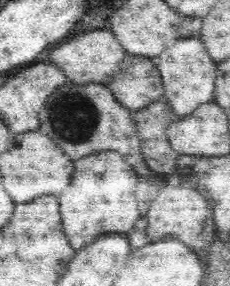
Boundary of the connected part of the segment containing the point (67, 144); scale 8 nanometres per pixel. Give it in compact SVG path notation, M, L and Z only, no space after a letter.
M68 81L64 87L58 87L58 91L50 95L39 118L37 130L54 139L68 157L80 159L112 150L122 155L138 175L152 175L141 152L142 140L131 118L131 110L124 107L104 85L76 85Z

